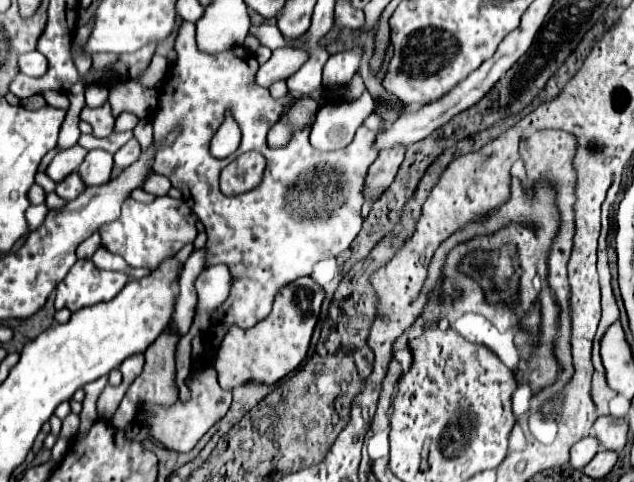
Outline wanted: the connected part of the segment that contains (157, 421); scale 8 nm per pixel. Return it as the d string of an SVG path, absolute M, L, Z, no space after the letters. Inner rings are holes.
M181 22L175 38L175 50L179 60L165 76L165 87L160 91L163 94L159 96L159 106L153 114L153 126L155 140L165 138L165 134L169 134L177 124L181 124L183 134L175 140L175 144L157 152L155 172L165 174L171 180L171 185L182 192L186 204L205 224L205 266L225 264L231 272L231 292L229 298L211 314L211 324L203 332L203 354L199 356L199 362L193 360L191 374L185 378L191 392L189 400L183 402L177 398L171 406L143 402L135 420L147 426L151 438L161 442L167 450L189 452L231 406L231 390L223 390L219 386L213 366L227 330L231 326L249 330L259 320L267 318L281 288L289 286L297 278L311 276L313 266L319 260L339 256L359 234L363 222L361 206L365 176L379 156L379 150L375 150L373 144L385 126L379 130L361 126L347 148L331 152L315 152L309 144L311 126L303 126L291 136L287 146L273 150L267 146L267 132L281 120L295 98L285 96L275 100L267 88L253 84L259 66L255 56L243 46L235 46L219 54L203 54L197 50L195 26L191 22ZM227 108L233 110L243 138L235 154L219 160L211 156L209 142L221 126L221 116ZM249 150L261 152L267 160L261 184L247 194L225 196L219 190L219 172L239 154ZM329 168L335 172L337 180L343 182L343 190L339 190L339 194L331 192L331 200L329 196L321 198L317 188L313 188L317 184L315 178L327 176Z

